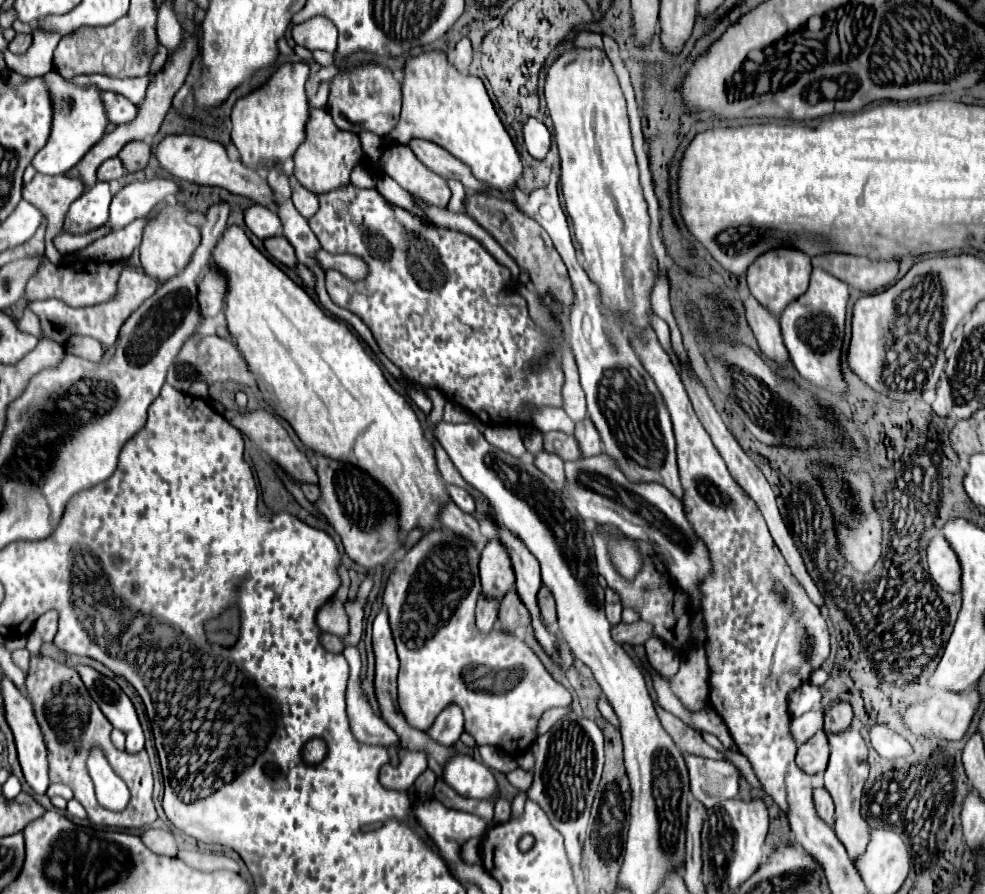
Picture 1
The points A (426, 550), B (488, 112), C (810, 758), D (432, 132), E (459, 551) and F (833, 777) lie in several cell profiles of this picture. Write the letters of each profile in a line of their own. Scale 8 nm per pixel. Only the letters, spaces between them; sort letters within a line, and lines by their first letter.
A E
B D
C
F

